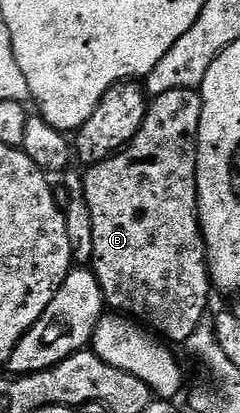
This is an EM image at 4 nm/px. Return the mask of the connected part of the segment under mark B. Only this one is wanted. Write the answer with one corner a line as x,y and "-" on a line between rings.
197,90
158,94
149,103
143,128
128,146
83,174
95,228
91,269
105,294
106,307
148,324
170,343
188,343
209,306
211,279
197,212
197,137
202,116

